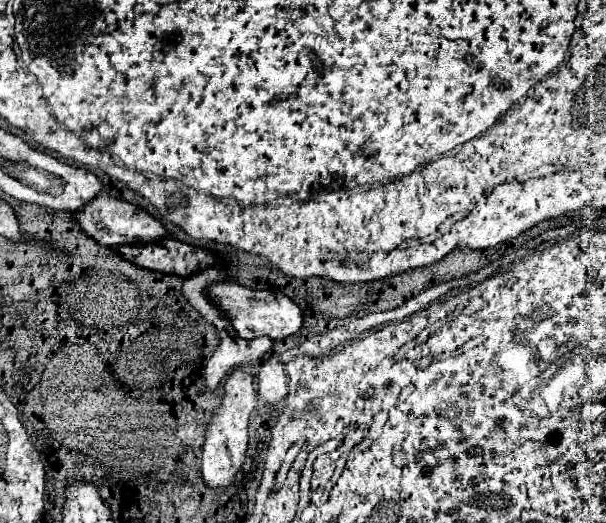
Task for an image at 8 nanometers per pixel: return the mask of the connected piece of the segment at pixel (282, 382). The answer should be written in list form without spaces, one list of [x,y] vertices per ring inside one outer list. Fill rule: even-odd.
[[[296,349],[286,351],[282,355],[272,355],[266,363],[262,363],[258,373],[258,395],[260,401],[274,407],[288,395],[288,377],[284,373],[286,363],[296,355]]]

